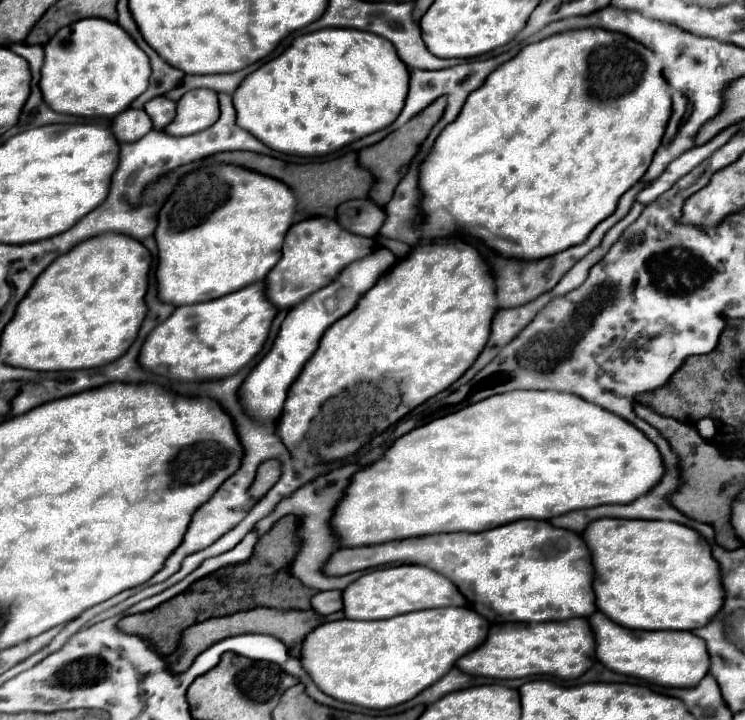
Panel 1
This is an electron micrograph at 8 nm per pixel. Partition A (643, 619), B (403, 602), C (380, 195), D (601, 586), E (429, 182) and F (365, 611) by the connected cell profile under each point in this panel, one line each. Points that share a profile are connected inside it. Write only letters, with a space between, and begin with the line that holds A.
A D
B F
C
E

